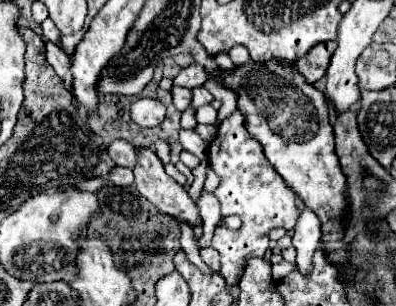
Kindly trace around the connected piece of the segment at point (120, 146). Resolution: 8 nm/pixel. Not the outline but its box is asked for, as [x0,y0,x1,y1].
[107,141,137,169]

